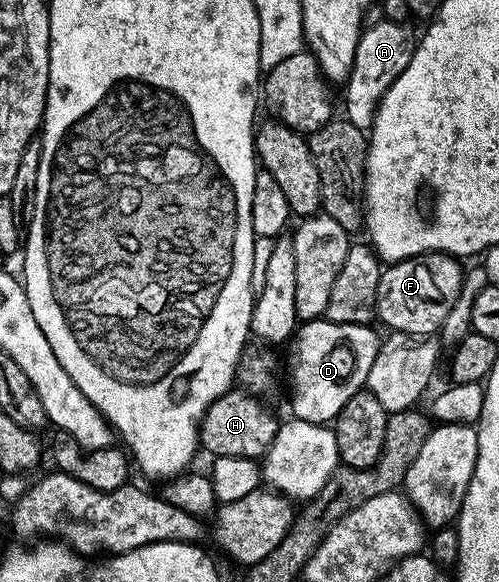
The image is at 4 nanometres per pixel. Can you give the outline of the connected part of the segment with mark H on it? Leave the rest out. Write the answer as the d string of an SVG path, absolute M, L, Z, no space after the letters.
M230 388L226 394L216 398L207 408L199 423L199 442L216 457L243 457L264 459L265 453L277 435L279 418L276 418L258 395L245 388Z

